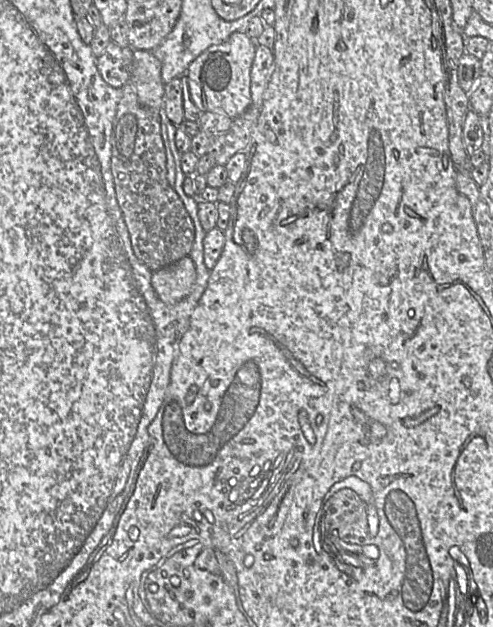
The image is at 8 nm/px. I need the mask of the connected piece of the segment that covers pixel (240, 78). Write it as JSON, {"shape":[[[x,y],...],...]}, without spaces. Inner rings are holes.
{"shape":[[[238,30],[226,41],[206,49],[188,66],[183,76],[186,76],[190,97],[200,111],[223,112],[233,119],[247,110],[252,104],[250,72],[256,47],[256,39]]]}

